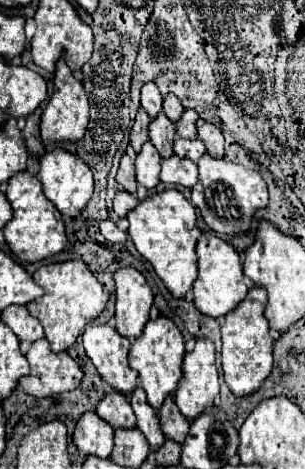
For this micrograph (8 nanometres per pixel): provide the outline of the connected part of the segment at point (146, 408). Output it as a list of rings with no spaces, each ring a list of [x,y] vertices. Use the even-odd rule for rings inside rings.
[[[137,388],[131,398],[129,404],[137,416],[137,428],[143,432],[143,436],[147,438],[151,450],[159,450],[159,446],[163,446],[165,436],[159,428],[159,420],[157,420],[157,412],[147,404],[147,398],[143,394],[141,388]]]

